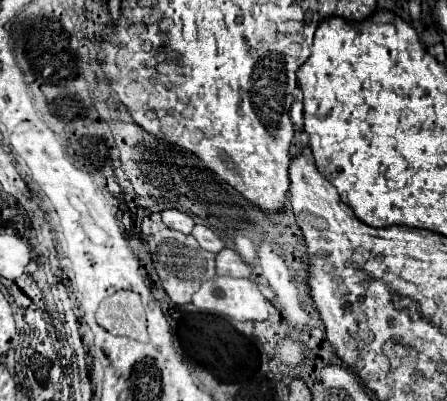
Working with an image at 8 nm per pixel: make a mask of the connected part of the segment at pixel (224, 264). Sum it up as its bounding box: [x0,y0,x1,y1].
[217,248,253,278]

